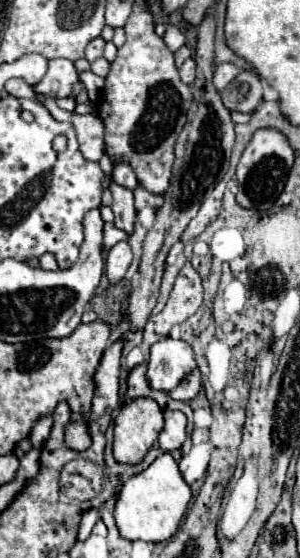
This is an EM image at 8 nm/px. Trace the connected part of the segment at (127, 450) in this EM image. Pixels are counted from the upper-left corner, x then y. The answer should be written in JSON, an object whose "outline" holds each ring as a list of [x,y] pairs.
{"outline":[[[140,397],[124,405],[114,419],[114,459],[136,465],[152,449],[164,427],[162,409],[154,399]]]}

